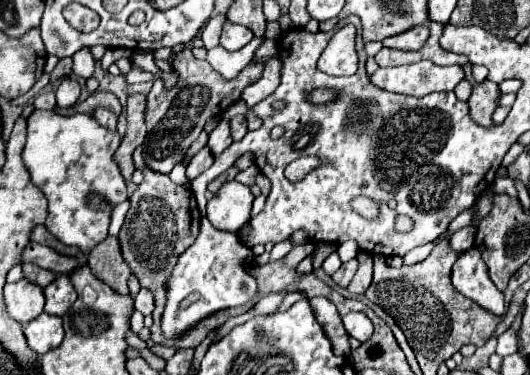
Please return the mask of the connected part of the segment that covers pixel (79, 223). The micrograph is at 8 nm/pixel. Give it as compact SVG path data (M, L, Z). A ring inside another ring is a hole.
M35 109L29 119L27 143L23 149L23 163L31 175L31 181L45 193L49 201L49 215L45 227L61 243L78 247L89 253L109 235L109 217L103 211L93 211L85 205L89 193L101 193L107 199L125 201L127 189L123 175L113 161L113 153L119 147L119 133L111 133L101 127L91 115L59 115L55 111Z

